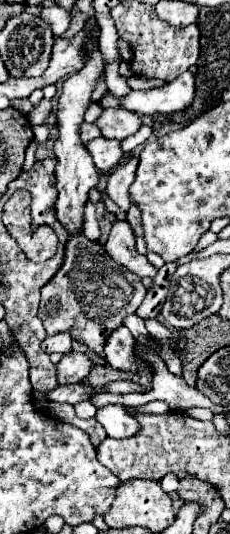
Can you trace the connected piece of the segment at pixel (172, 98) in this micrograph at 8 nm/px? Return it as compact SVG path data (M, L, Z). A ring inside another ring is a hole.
M182 72L174 82L164 84L164 88L152 88L152 90L132 90L124 100L112 96L106 92L100 100L102 106L124 106L136 114L152 116L154 112L160 114L172 114L186 110L194 100L194 74Z

